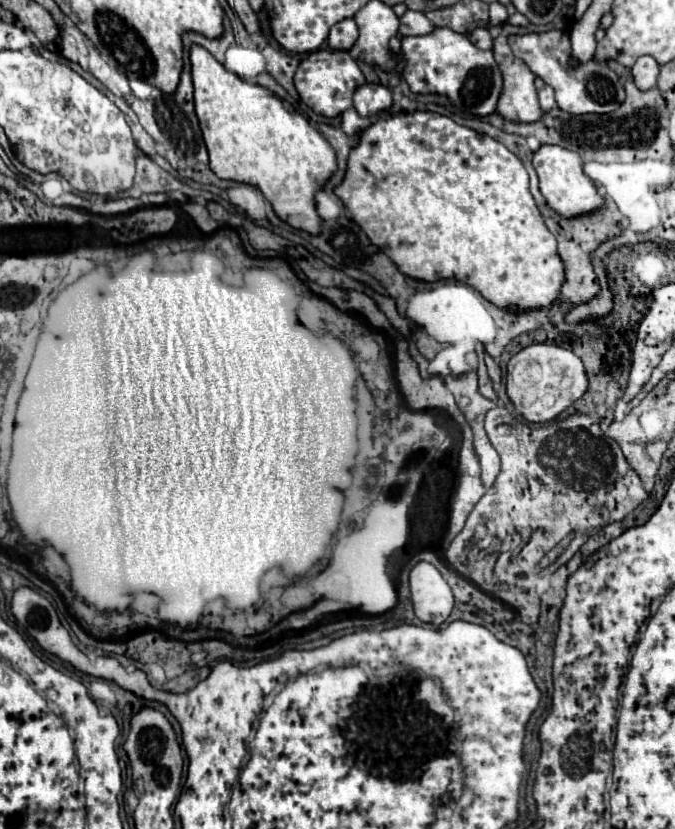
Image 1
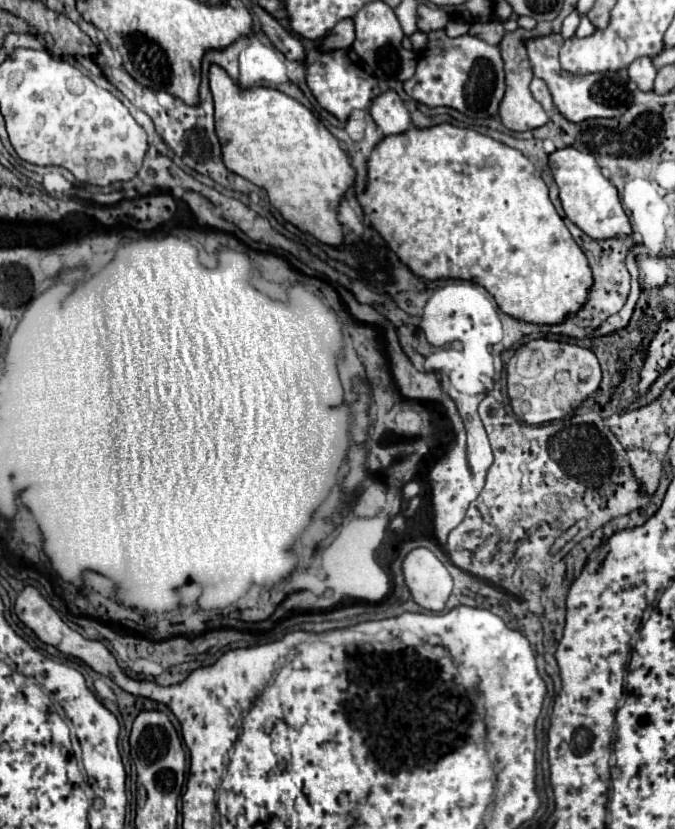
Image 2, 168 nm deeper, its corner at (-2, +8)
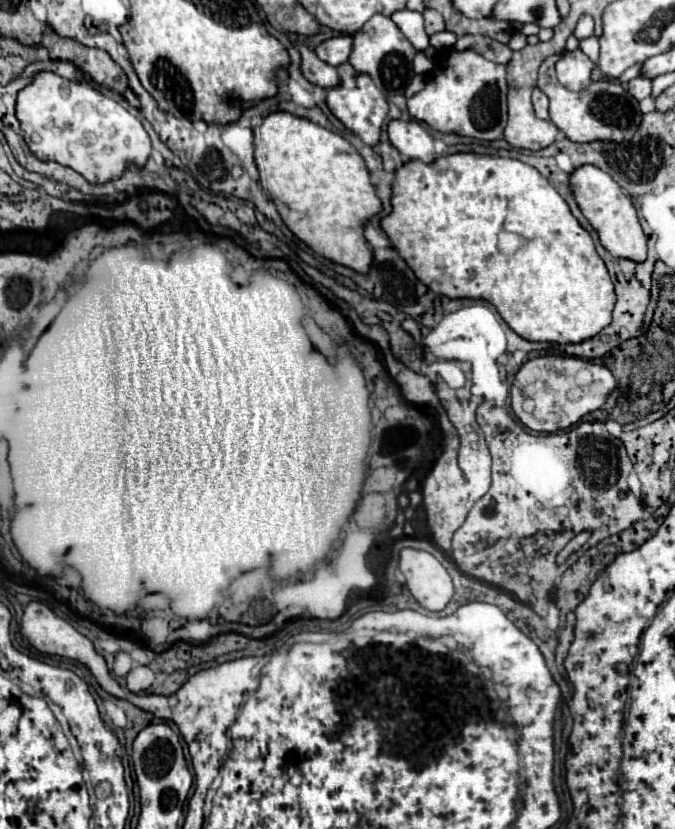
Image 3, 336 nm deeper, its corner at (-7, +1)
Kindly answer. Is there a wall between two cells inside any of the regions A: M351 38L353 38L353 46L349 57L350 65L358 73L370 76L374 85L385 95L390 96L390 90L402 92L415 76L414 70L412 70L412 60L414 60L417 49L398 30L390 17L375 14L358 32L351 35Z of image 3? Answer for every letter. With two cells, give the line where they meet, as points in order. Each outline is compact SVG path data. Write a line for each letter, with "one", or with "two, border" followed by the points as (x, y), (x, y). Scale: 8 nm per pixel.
A: one

